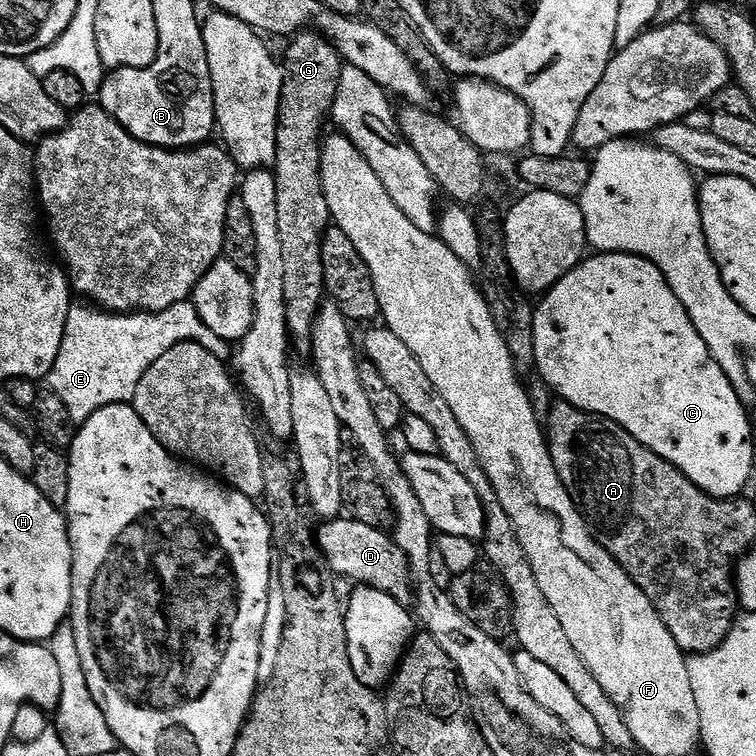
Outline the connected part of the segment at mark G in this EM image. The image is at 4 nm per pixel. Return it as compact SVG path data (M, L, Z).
M319 31L295 33L290 43L292 45L288 53L284 58L282 56L284 85L277 116L274 175L278 186L278 235L282 241L282 290L286 298L286 326L291 347L308 354L312 350L312 327L326 296L322 238L332 219L326 206L326 194L322 190L320 145L325 131L324 116L326 120L332 111L345 63L331 40Z

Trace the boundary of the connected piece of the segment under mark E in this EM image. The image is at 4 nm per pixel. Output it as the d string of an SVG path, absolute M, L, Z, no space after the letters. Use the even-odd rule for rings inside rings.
M188 300L161 312L109 312L80 303L84 302L73 303L66 318L62 350L58 350L58 358L54 358L54 366L46 378L47 387L62 398L66 410L70 410L72 423L77 426L85 424L106 406L131 402L138 382L142 382L142 374L146 374L166 350L174 350L174 346L182 342L194 342L222 361L233 359L233 345L218 338L218 334L202 322L196 305Z

